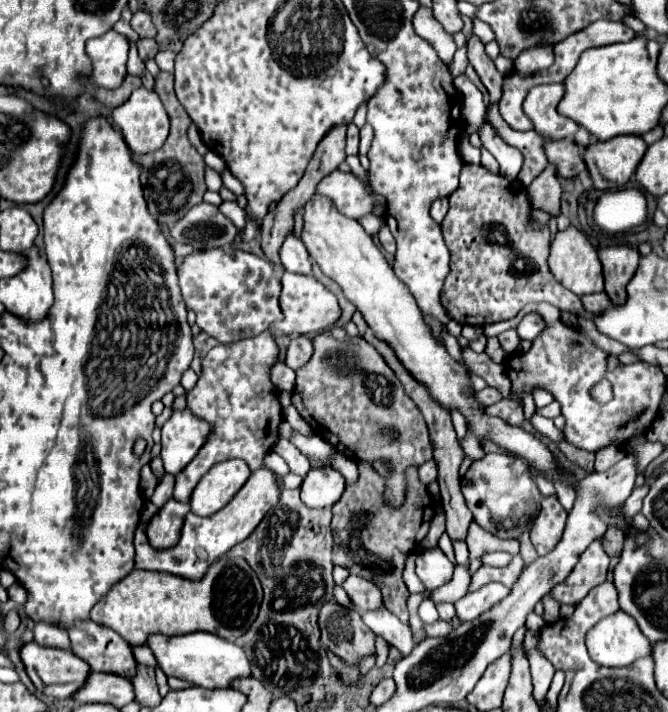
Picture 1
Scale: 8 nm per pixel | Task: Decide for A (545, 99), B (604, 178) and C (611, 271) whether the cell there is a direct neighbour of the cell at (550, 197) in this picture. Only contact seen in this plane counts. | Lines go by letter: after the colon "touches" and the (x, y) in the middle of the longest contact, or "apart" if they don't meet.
A: apart
B: apart
C: apart

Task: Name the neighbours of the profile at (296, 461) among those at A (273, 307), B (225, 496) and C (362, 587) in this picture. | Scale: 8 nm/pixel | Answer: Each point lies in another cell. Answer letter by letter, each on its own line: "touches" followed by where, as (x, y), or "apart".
A: apart
B: apart
C: apart

